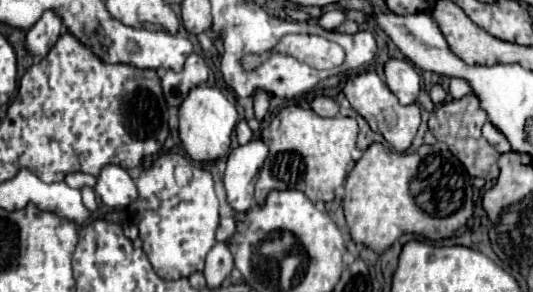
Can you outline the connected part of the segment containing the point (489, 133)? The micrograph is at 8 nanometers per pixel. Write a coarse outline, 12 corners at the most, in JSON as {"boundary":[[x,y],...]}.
{"boundary":[[484,123],[484,139],[500,153],[510,151],[508,139],[490,123]]}

